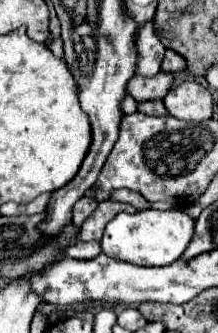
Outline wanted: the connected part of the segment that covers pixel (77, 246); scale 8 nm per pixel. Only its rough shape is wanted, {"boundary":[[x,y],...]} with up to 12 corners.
{"boundary":[[74,241],[66,249],[72,259],[94,259],[100,243]]}

